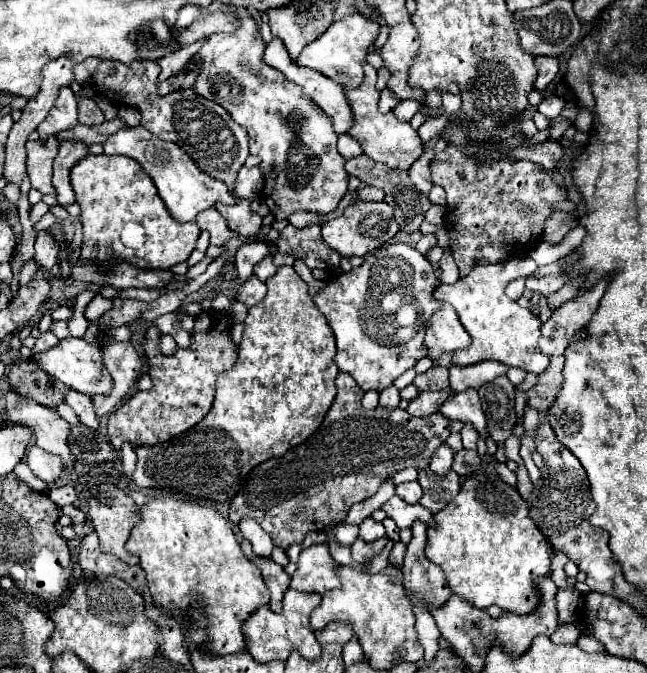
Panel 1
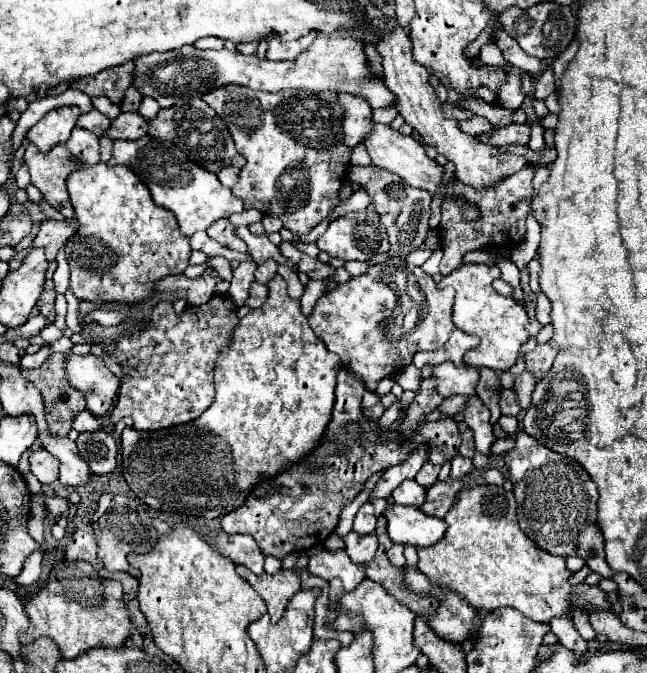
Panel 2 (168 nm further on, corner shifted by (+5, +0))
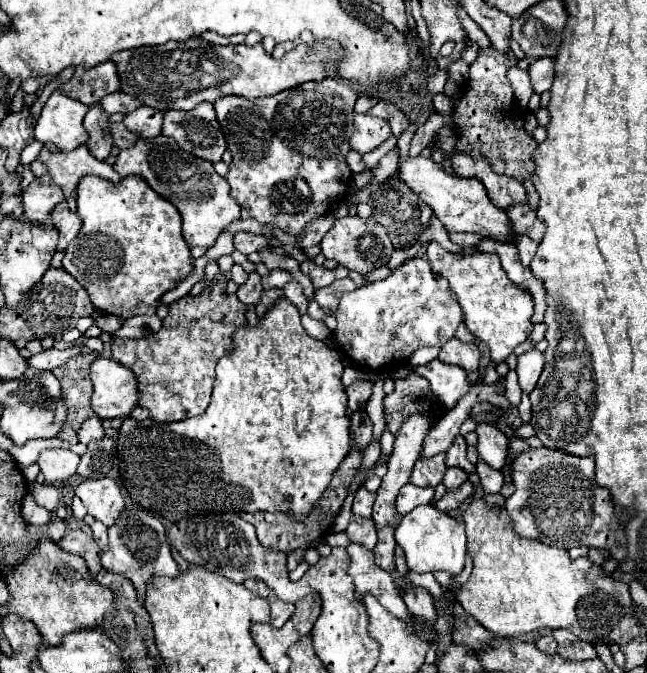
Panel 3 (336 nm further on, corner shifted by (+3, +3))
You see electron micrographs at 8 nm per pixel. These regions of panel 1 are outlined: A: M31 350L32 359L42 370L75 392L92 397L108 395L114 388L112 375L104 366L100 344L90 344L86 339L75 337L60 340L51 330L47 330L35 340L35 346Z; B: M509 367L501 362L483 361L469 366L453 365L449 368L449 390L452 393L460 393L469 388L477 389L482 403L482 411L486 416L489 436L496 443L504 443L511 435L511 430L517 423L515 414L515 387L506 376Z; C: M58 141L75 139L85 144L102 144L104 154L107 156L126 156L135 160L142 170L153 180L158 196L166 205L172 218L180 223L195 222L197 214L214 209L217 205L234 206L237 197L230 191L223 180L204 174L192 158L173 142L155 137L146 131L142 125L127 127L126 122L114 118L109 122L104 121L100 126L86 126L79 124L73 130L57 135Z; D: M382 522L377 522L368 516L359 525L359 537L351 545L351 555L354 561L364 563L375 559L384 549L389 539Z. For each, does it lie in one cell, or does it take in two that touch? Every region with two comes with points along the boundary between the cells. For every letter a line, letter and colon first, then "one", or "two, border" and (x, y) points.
A: two, border (60, 341), (46, 351), (36, 353), (32, 357)
B: two, border (505, 375), (498, 374), (477, 389)
C: two, border (126, 127), (124, 126), (113, 133), (102, 144)
D: two, border (384, 535), (366, 542), (361, 537), (358, 537)

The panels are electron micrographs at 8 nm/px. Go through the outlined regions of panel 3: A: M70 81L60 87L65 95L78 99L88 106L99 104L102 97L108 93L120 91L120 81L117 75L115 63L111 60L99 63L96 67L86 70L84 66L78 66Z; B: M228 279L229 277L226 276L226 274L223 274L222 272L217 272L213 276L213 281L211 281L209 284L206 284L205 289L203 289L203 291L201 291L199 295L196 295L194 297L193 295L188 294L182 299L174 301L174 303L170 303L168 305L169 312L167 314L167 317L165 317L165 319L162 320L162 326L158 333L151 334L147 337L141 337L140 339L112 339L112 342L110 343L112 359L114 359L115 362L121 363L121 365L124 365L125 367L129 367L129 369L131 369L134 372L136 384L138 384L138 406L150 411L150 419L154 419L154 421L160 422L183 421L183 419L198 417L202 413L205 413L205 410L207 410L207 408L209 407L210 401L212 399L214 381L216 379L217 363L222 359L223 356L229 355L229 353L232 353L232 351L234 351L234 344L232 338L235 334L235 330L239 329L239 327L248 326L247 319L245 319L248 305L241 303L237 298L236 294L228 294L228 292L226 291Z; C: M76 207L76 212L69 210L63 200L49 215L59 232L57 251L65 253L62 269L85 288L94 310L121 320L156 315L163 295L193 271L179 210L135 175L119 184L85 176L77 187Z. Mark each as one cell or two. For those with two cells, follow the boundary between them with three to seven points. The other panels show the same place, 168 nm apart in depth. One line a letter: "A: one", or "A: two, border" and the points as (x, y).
A: one
B: one
C: two, border (76, 211), (81, 219), (81, 225), (64, 251)

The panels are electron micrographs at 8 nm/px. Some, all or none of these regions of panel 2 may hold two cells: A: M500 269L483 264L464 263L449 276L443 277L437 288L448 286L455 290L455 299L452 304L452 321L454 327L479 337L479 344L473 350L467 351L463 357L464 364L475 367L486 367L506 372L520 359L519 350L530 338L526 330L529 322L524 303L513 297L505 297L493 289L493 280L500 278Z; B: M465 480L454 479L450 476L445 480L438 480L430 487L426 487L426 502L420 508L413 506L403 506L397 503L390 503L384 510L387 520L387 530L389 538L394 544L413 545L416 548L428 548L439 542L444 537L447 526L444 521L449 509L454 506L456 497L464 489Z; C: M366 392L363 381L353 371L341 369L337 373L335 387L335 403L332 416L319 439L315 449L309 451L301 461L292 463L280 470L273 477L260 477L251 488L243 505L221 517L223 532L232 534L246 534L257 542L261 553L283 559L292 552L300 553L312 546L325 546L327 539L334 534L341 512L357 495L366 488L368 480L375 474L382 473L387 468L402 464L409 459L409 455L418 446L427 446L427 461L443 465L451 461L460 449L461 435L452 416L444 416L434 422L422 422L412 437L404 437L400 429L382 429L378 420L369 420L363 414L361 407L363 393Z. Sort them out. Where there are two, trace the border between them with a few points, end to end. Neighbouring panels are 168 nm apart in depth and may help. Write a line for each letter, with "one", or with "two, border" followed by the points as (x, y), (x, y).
A: one
B: two, border (420, 508), (428, 515), (443, 519)
C: one

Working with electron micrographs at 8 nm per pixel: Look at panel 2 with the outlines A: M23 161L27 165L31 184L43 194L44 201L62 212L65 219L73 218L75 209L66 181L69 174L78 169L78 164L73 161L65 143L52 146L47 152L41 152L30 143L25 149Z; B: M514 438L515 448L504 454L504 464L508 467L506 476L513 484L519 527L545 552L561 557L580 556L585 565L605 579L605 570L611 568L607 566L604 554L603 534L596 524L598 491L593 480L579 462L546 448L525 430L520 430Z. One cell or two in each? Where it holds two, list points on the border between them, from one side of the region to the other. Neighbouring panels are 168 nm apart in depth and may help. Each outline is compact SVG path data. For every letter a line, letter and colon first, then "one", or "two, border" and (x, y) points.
A: one
B: one

